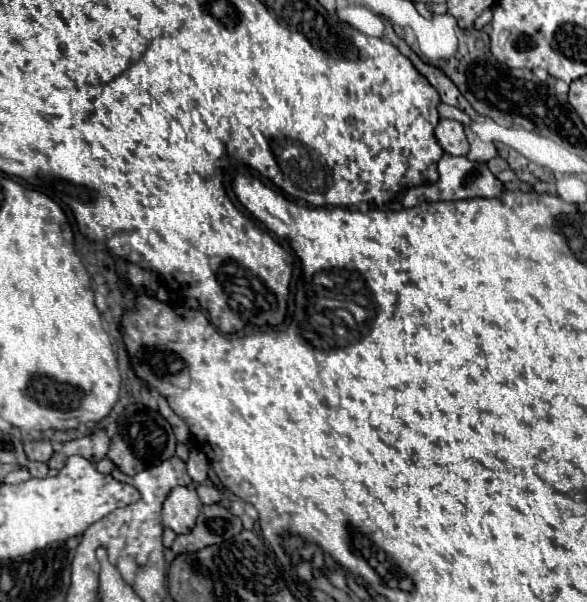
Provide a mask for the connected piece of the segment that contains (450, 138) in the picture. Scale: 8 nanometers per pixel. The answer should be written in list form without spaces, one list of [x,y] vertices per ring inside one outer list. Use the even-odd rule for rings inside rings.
[[[440,120],[440,124],[436,126],[436,138],[444,152],[452,156],[468,156],[470,152],[464,124],[458,120]]]

